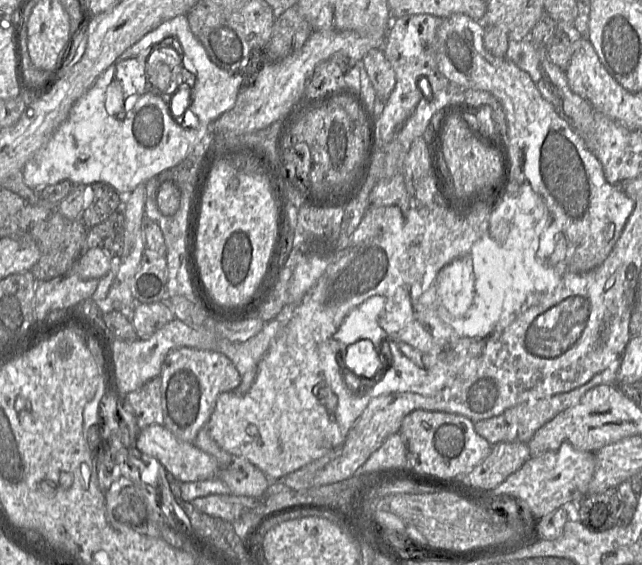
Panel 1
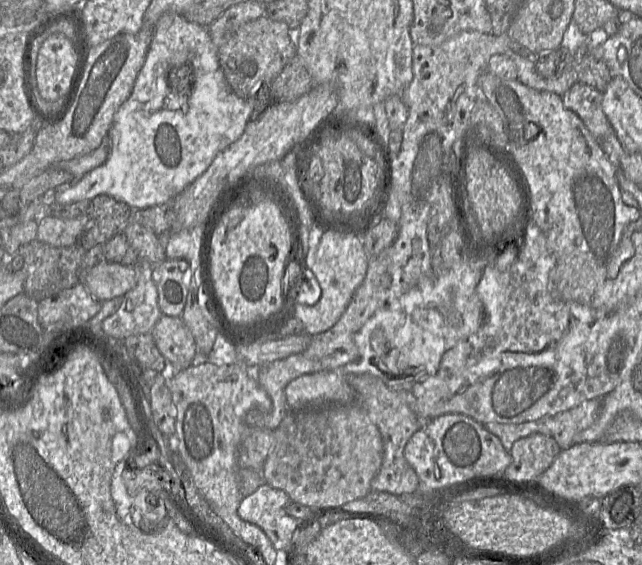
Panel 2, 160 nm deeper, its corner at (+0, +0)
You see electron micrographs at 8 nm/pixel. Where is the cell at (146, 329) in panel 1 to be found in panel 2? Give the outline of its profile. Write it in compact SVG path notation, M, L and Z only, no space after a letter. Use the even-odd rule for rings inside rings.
M162 314L151 336L175 373L191 365L208 363L208 356L198 352L194 338L181 317Z

